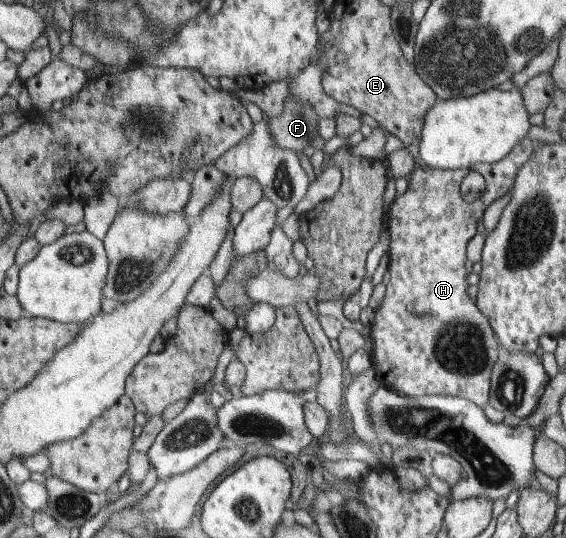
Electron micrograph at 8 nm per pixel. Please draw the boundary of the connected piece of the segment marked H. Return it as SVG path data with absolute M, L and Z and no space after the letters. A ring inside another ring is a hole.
M529 137L522 138L503 160L493 164L474 164L471 169L486 180L483 196L474 202L467 203L460 191L463 177L471 170L443 171L427 166L414 170L409 176L407 192L395 197L386 216L391 236L388 269L391 276L385 297L375 309L375 319L370 326L371 360L382 385L415 398L443 394L464 397L480 407L488 404L491 375L500 344L487 316L467 295L466 246L476 236L477 222L485 209L510 192L518 170L529 160L536 144Z

